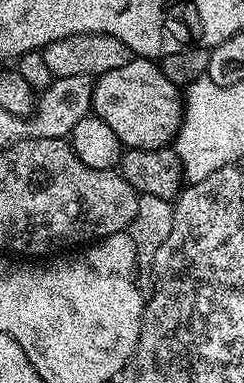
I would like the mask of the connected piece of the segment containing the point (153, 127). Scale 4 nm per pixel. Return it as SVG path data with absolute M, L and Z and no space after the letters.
M132 58L128 66L119 66L117 70L108 70L103 76L94 80L93 115L98 116L108 126L112 126L112 132L126 148L165 148L173 145L174 137L178 134L178 127L182 125L182 109L184 96L179 85L168 82L164 78L161 67L150 58Z

